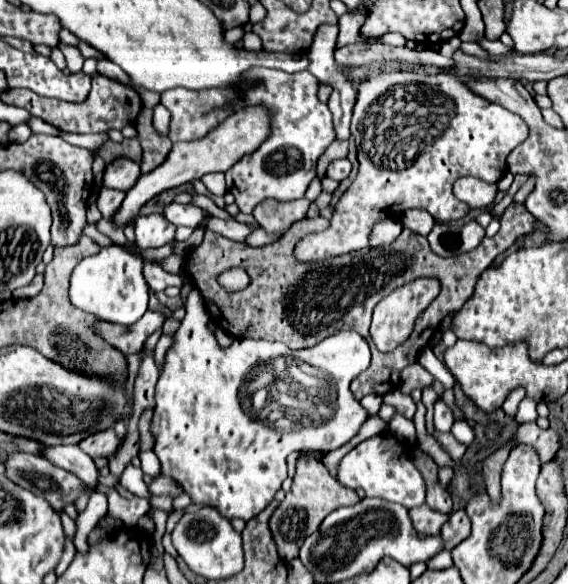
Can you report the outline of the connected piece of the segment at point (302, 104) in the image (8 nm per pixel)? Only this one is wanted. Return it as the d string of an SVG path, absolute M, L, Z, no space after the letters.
M261 69L257 75L261 75L265 83L253 87L253 91L245 91L247 97L241 107L247 107L249 103L265 103L265 107L273 111L273 135L269 135L253 155L245 155L245 159L227 171L227 189L235 195L235 205L243 213L251 213L255 205L265 199L295 201L305 197L309 183L317 175L317 159L335 141L331 111L317 99L319 81L309 71L289 75L283 71Z

